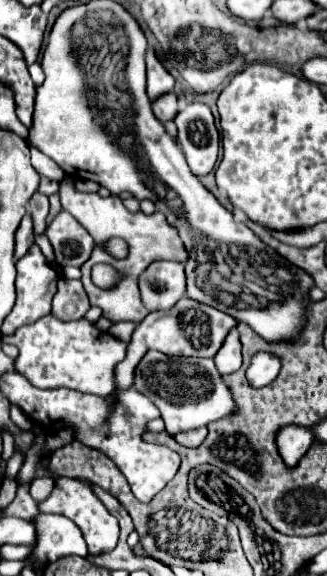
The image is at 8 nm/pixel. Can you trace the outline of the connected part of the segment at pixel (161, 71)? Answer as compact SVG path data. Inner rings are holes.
M152 48L146 52L146 70L148 70L148 98L158 100L174 88L174 78L166 72L166 68L158 62Z

